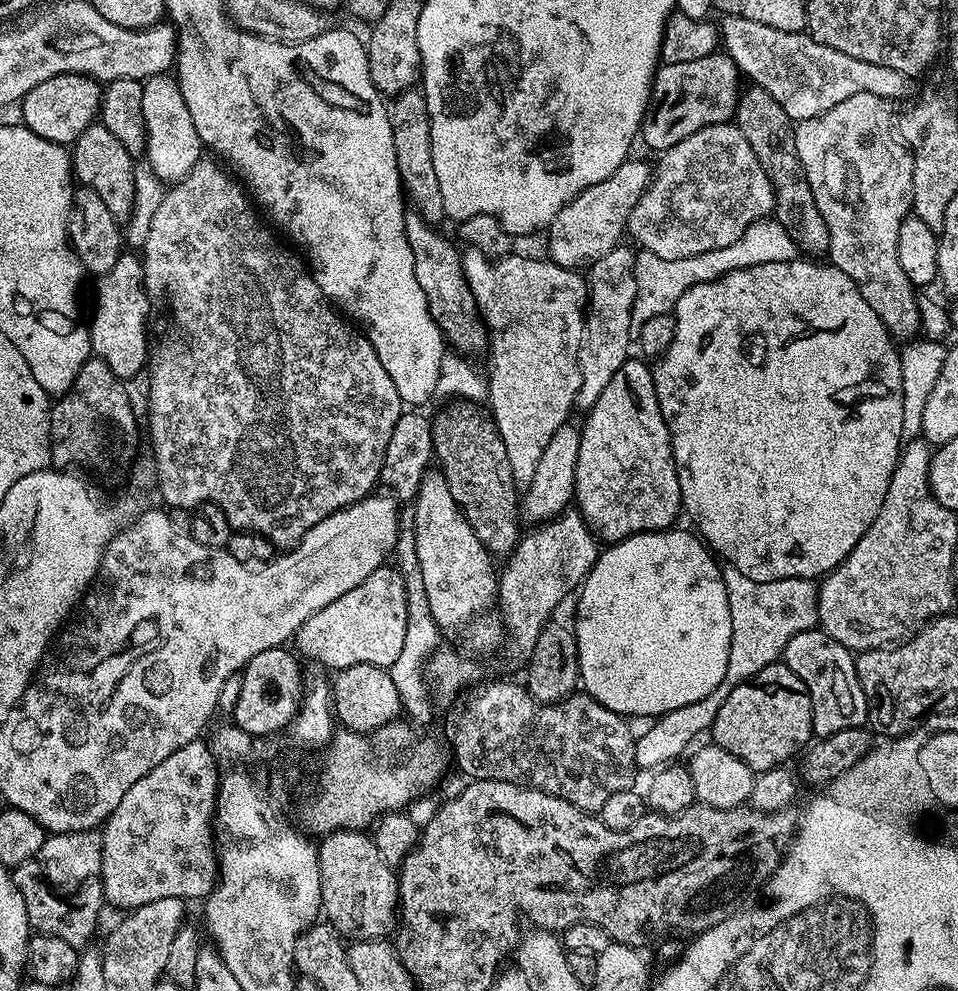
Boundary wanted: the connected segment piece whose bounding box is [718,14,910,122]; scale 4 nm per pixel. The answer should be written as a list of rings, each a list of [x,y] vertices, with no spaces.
[[[739,14],[724,16],[721,21],[718,27],[723,51],[741,73],[747,79],[749,76],[752,79],[749,81],[755,87],[766,90],[766,94],[770,94],[770,98],[774,98],[774,102],[778,102],[778,106],[782,106],[782,110],[786,110],[786,114],[794,122],[814,118],[830,110],[830,106],[838,106],[838,102],[846,102],[846,98],[854,98],[854,94],[878,94],[878,98],[900,102],[908,92],[909,77],[903,76],[898,70],[890,70],[890,66],[874,66],[874,62],[862,62],[862,58],[850,58],[850,54],[842,54],[842,50],[822,46],[822,42],[814,42],[807,31],[774,30],[774,26],[754,22]]]

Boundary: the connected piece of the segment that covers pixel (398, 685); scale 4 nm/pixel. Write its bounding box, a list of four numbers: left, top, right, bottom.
[389,506,442,728]

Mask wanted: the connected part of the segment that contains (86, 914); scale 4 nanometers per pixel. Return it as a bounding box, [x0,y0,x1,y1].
[11,859,106,950]

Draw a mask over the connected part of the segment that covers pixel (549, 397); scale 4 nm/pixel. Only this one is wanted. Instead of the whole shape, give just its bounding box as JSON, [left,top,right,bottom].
[463,248,588,486]

